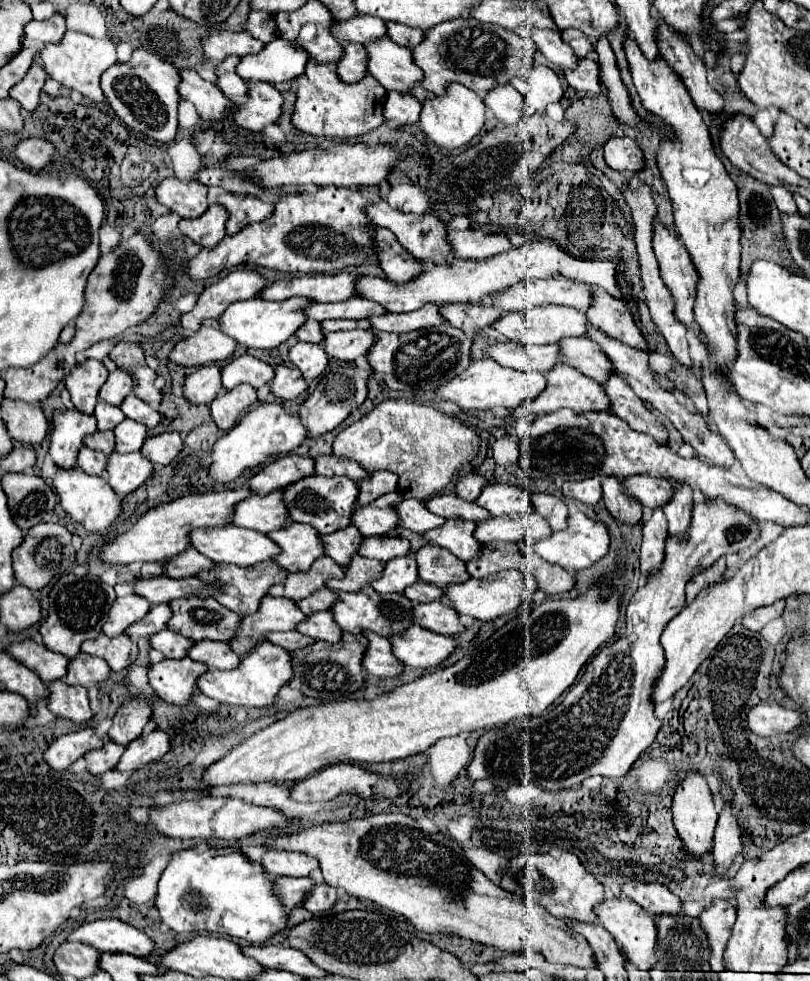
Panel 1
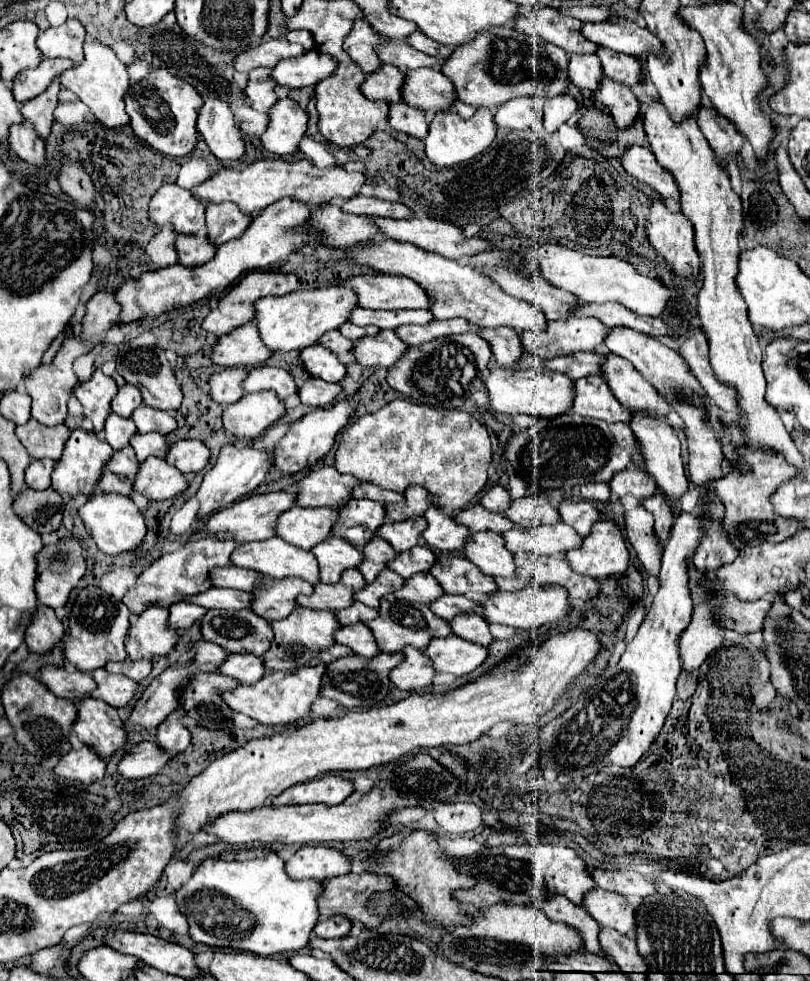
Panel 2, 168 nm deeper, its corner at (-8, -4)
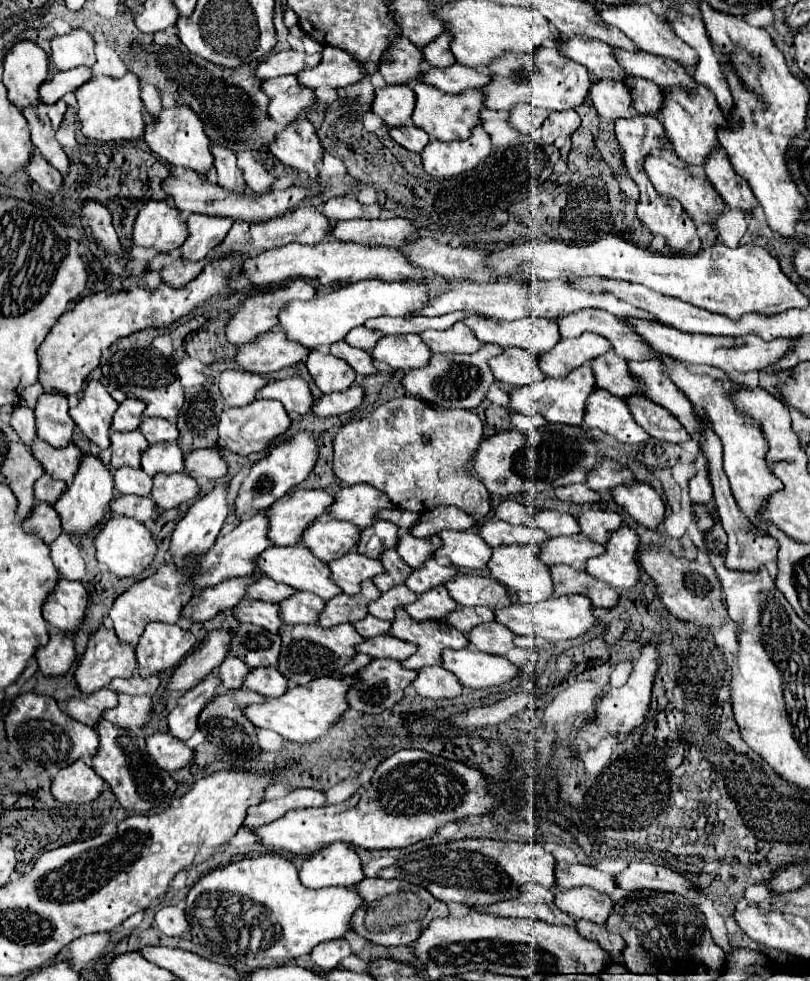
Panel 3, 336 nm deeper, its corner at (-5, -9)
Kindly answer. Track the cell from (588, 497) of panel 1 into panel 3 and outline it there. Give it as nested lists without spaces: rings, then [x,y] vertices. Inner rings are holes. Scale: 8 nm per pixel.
[[[578,483],[576,485],[566,485],[566,487],[558,487],[556,495],[562,501],[570,501],[570,503],[578,503],[578,505],[584,505],[584,503],[592,505],[592,503],[600,501],[600,495],[596,491],[592,491],[586,485],[578,485]]]

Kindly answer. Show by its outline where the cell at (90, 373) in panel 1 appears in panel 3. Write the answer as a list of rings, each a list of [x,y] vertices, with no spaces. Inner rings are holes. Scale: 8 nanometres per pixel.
[[[92,379],[82,391],[78,405],[70,409],[70,417],[90,441],[94,441],[102,451],[106,451],[110,447],[108,429],[116,409],[118,401],[112,399],[112,395],[100,381]]]

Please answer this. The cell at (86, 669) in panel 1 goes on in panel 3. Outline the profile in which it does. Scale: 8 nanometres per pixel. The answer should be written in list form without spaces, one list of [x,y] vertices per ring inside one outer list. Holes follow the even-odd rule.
[[[118,693],[118,707],[104,711],[104,719],[126,729],[140,729],[146,725],[152,711],[148,695],[122,695]]]

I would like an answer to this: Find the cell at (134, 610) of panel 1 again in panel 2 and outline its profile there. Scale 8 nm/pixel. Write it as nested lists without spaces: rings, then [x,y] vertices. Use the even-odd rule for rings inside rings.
[[[149,606],[149,610],[133,618],[129,638],[125,642],[129,660],[165,656],[175,650],[181,634],[167,626],[167,618],[169,610],[161,610],[159,606]]]

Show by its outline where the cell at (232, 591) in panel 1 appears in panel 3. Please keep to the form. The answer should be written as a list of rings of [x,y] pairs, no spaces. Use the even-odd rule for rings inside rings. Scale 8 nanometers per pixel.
[[[296,591],[290,599],[278,603],[282,611],[282,623],[298,625],[298,623],[316,623],[320,611],[324,609],[324,601],[308,591]]]

